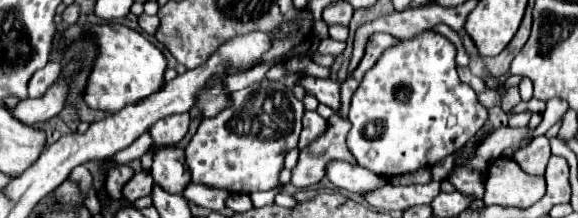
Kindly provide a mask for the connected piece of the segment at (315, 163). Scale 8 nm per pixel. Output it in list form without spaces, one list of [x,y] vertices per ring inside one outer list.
[[[331,116],[329,130],[301,150],[299,162],[291,170],[291,184],[297,188],[309,188],[317,184],[325,176],[325,164],[329,160],[355,162],[353,154],[347,148],[349,128],[349,120],[339,120],[337,116]]]

